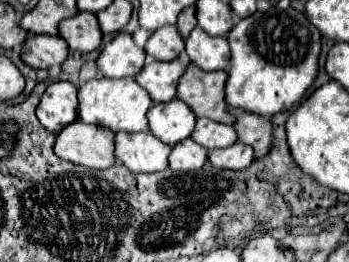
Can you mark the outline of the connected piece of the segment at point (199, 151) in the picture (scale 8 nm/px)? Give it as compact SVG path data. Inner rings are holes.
M190 137L180 141L178 145L172 147L172 153L168 157L170 161L170 169L176 173L188 173L188 171L196 171L200 169L208 159L208 151L194 143Z

